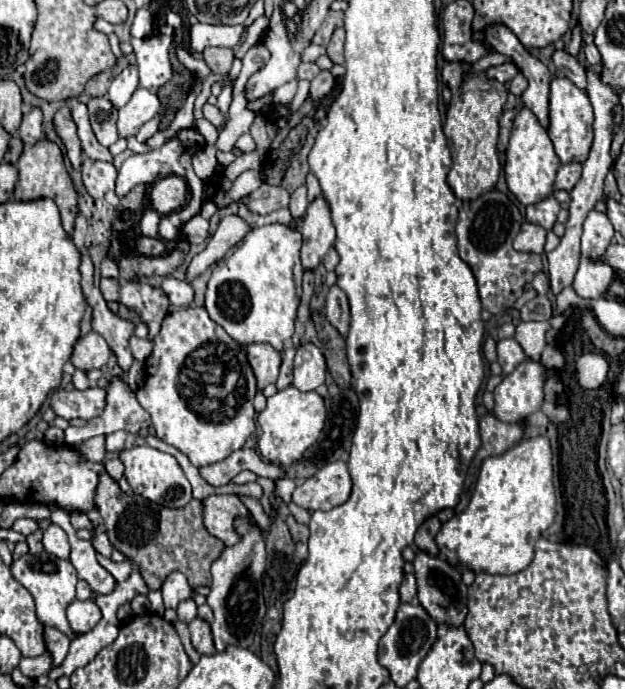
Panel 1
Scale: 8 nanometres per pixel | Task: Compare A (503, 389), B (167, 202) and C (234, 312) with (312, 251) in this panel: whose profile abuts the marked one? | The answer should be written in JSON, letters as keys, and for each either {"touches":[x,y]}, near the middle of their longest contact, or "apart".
{"A":"apart","B":"apart","C":{"touches":[300,248]}}

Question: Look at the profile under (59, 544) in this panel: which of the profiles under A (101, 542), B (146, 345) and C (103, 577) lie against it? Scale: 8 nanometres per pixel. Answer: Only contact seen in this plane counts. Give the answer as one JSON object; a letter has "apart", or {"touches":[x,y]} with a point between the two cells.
{"A":"apart","B":"apart","C":{"touches":[66,535]}}

